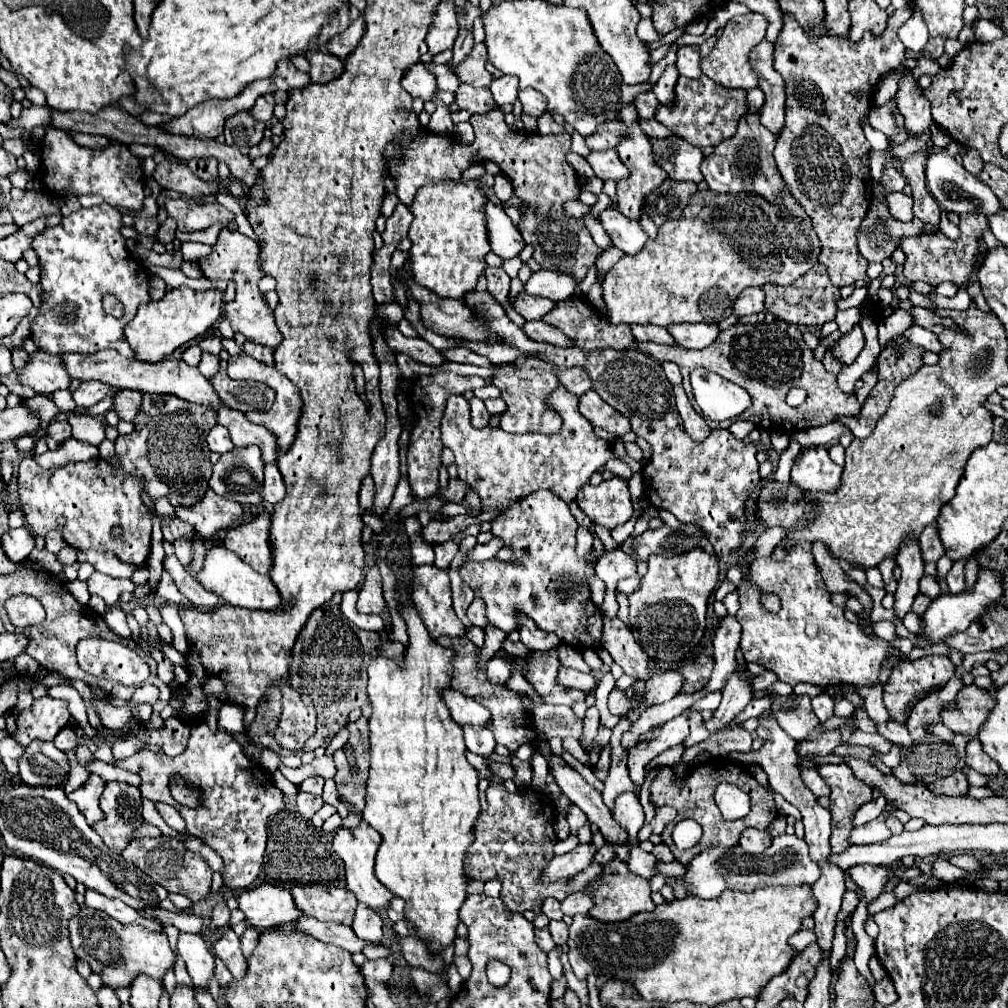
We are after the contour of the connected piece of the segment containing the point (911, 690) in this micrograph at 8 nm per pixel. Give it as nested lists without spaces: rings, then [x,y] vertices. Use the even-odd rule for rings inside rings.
[[[930,655],[916,661],[902,661],[894,667],[888,683],[884,685],[884,705],[896,723],[908,721],[908,705],[918,703],[928,695],[932,689],[942,689],[948,679],[954,675],[954,663],[946,655]]]

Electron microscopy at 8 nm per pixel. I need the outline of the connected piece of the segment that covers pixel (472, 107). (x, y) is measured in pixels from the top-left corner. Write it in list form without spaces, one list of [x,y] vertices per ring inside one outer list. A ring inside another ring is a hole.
[[[460,85],[456,89],[456,105],[470,113],[486,113],[496,107],[490,89],[486,87],[476,89],[472,85]]]

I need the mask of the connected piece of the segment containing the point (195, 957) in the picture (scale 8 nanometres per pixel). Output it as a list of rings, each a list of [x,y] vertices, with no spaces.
[[[180,931],[178,953],[186,961],[186,967],[188,967],[192,981],[194,981],[194,987],[208,989],[208,981],[214,975],[214,957],[206,949],[202,935]]]

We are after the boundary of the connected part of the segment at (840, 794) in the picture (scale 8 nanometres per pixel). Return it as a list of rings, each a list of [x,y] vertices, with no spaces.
[[[826,763],[814,767],[820,777],[830,785],[830,813],[832,813],[832,837],[830,845],[834,853],[842,853],[848,849],[848,835],[852,829],[852,819],[858,807],[862,807],[866,801],[872,801],[872,789],[862,785],[846,769],[844,763]]]

